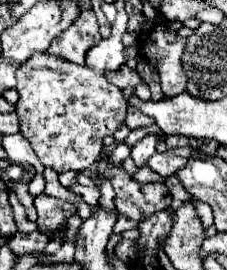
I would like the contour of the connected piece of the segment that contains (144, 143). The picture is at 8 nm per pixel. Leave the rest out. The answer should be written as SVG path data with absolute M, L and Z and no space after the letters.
M148 134L148 136L144 136L144 138L132 148L130 158L132 158L138 166L144 166L146 160L156 152L156 144L162 142L162 140L164 140L164 136L158 136L158 134Z

